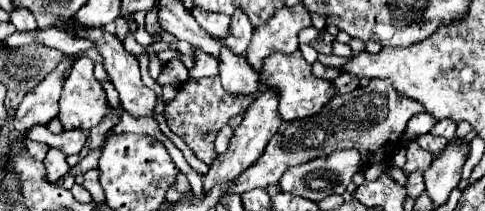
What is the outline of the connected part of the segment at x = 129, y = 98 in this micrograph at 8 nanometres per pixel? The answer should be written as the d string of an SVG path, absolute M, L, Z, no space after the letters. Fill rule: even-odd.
M68 20L64 24L64 32L68 32L70 36L74 38L86 38L94 44L94 48L100 52L100 56L104 58L104 70L110 78L110 82L114 84L114 88L118 90L120 94L120 104L122 108L126 108L126 112L134 118L142 118L142 116L150 116L154 118L154 104L156 104L156 94L154 90L146 88L142 84L142 78L140 78L140 66L138 66L138 60L134 54L126 52L122 42L116 40L114 34L108 34L104 28L80 28L78 24L74 24L72 20Z

